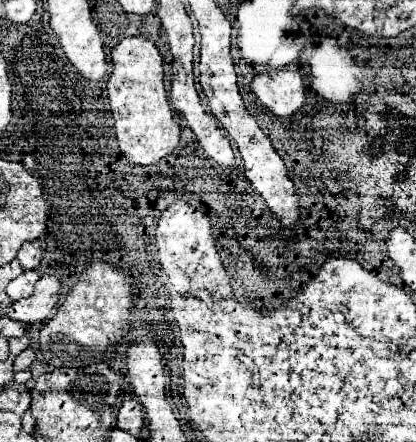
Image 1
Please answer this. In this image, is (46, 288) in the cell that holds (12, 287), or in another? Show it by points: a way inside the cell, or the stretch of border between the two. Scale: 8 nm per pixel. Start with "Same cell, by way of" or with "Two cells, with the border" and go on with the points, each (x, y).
Two cells, with the border (12, 302), (31, 296), (42, 273)

